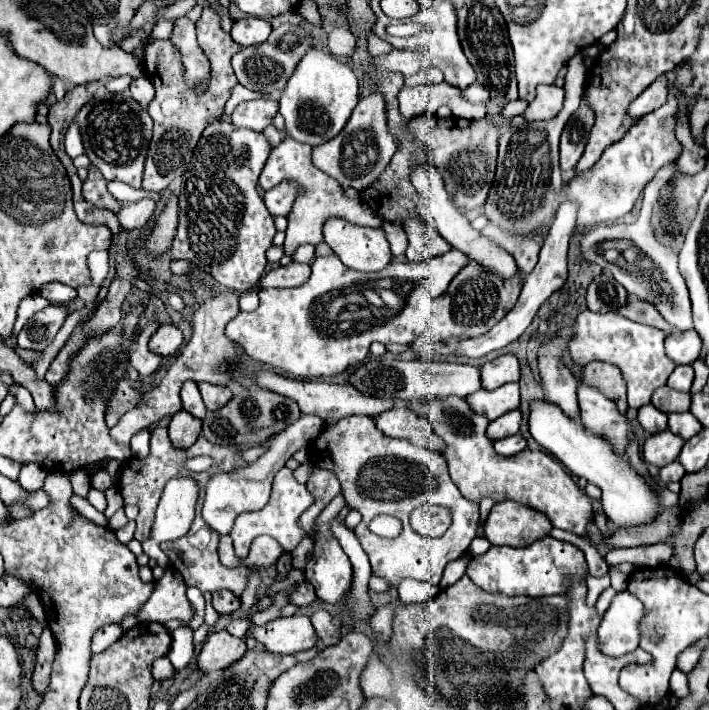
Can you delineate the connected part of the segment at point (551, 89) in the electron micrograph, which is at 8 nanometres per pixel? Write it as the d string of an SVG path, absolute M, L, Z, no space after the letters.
M554 84L552 86L538 86L536 98L528 104L528 108L522 116L528 122L550 120L562 110L562 104L564 104L564 88L558 88Z

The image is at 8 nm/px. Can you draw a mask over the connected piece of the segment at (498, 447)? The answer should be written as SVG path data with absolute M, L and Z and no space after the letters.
M514 434L514 436L508 436L508 438L494 442L494 450L502 456L514 456L524 448L526 448L526 440L520 434Z

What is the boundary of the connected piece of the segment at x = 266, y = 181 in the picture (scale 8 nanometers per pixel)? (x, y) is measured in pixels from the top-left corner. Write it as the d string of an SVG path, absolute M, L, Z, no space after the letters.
M286 136L276 148L272 148L266 166L260 174L260 186L264 190L270 190L272 186L278 186L282 180L296 180L302 186L302 194L296 198L290 214L288 214L288 228L286 228L286 240L284 240L284 252L292 256L298 246L302 244L318 244L322 242L322 226L328 218L340 216L352 224L360 226L372 226L378 228L382 220L374 214L372 208L368 208L360 198L350 200L342 194L342 186L332 180L330 176L322 174L310 160L312 146L306 146L302 142L296 142L294 138Z

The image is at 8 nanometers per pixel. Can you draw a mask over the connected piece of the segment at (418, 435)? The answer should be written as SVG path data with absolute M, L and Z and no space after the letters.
M406 406L390 408L390 410L382 412L382 414L378 414L376 416L376 424L378 424L378 428L386 436L406 438L412 444L428 446L432 452L438 452L440 454L446 448L446 444L430 428L428 420L422 418L422 416L418 416L418 414L414 414Z

